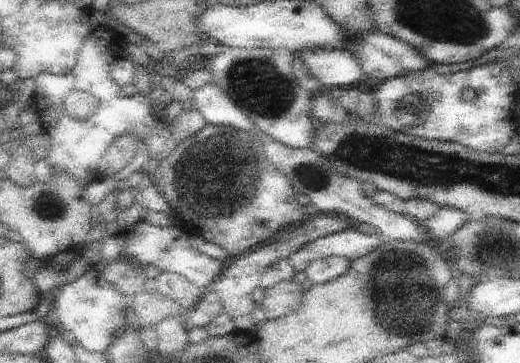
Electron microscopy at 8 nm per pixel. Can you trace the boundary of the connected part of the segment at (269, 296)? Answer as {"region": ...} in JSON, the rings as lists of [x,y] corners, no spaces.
{"region":[[[277,281],[265,290],[265,299],[259,305],[265,313],[266,319],[278,319],[293,313],[299,308],[304,298],[302,285],[291,281]]]}

